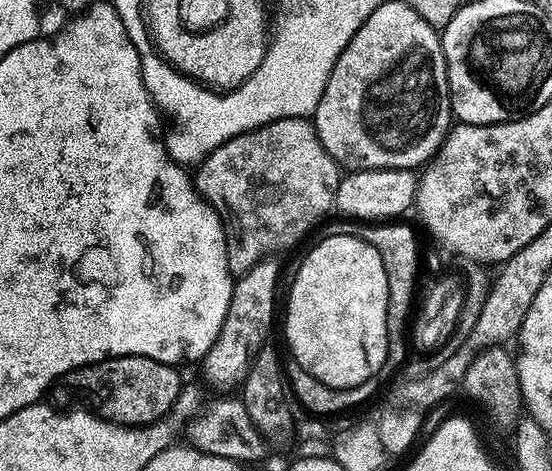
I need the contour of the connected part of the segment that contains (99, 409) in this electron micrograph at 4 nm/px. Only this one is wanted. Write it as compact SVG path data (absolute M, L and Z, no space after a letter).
M111 356L97 364L88 364L67 372L58 381L64 396L77 400L81 409L115 424L143 426L160 420L174 406L182 387L175 367L145 356Z

